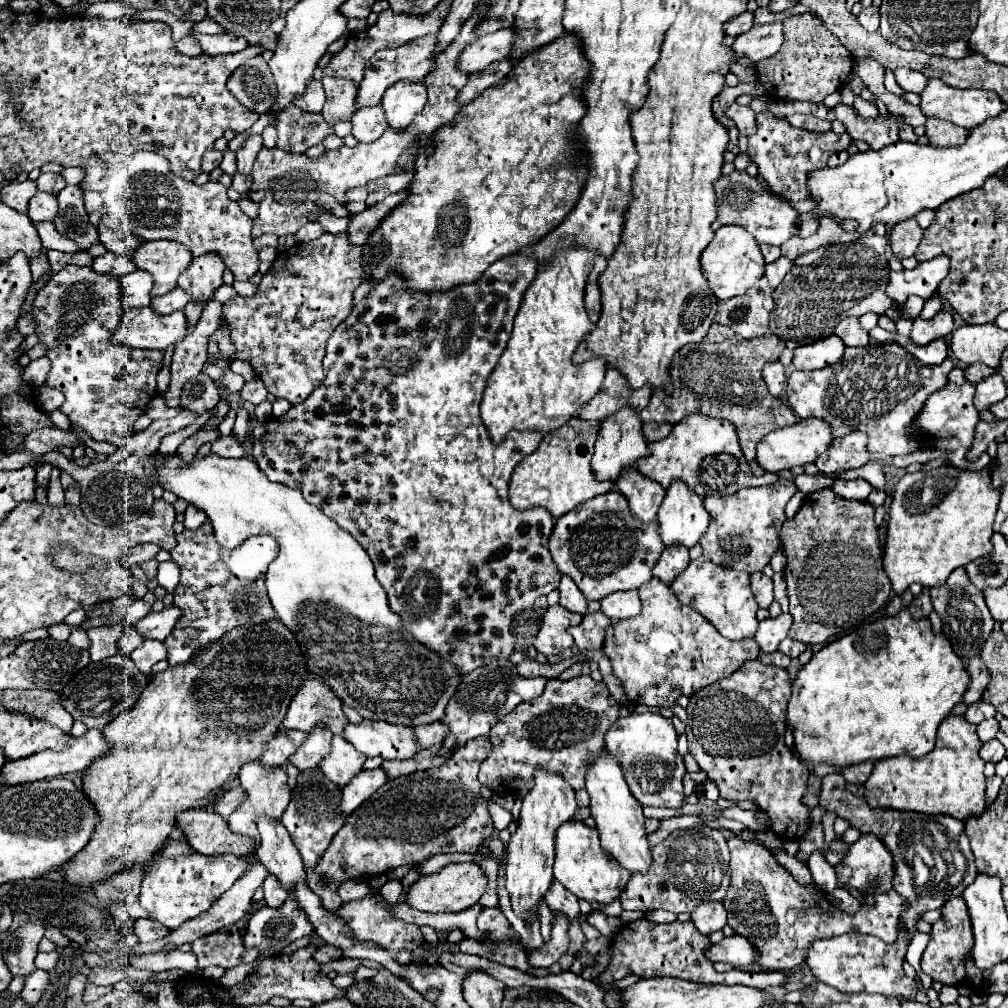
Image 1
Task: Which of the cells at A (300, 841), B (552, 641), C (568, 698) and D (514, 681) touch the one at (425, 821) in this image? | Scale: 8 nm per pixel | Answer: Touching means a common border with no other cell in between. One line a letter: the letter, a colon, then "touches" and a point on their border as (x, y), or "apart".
A: touches (327, 847)
B: apart
C: touches (483, 761)
D: touches (467, 741)

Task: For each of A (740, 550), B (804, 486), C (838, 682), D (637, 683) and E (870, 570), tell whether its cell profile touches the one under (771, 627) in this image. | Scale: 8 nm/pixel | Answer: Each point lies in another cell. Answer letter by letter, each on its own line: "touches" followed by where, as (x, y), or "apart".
A: apart
B: apart
C: apart
D: touches (757, 644)
E: touches (791, 623)

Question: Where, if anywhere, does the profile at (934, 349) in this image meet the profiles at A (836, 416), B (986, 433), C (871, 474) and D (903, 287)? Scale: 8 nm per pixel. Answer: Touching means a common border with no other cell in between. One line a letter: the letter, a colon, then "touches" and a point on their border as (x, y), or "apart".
A: touches (921, 362)
B: apart
C: apart
D: apart

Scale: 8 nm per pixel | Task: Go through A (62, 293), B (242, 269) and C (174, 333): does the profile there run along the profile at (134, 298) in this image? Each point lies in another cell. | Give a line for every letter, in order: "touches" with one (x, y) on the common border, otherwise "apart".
A: touches (119, 295)
B: apart
C: touches (136, 308)

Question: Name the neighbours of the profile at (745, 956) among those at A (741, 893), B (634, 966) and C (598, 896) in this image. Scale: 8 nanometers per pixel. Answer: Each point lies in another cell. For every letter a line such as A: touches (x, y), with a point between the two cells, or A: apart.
A: touches (751, 944)
B: touches (706, 956)
C: apart

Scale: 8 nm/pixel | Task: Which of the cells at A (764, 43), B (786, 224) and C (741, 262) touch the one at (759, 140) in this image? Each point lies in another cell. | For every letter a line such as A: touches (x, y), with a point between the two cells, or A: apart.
A: apart
B: touches (780, 196)
C: apart

